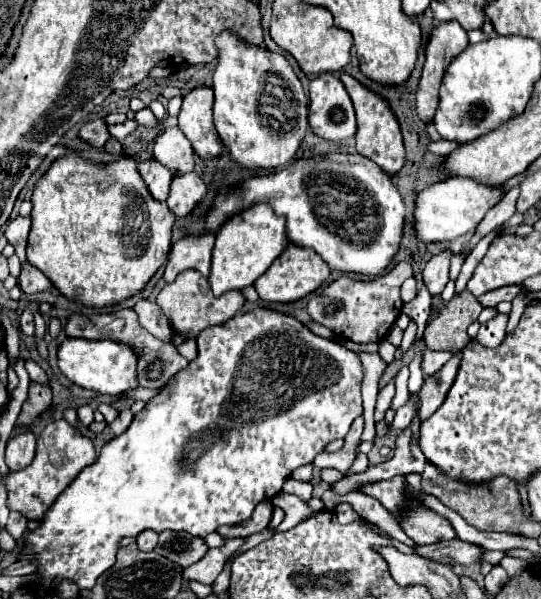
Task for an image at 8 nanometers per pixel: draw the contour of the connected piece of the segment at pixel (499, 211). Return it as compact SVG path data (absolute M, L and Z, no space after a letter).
M517 183L515 187L511 187L511 189L505 193L505 197L485 215L485 219L479 223L470 240L471 250L475 248L478 242L487 235L491 229L495 229L495 225L505 223L505 221L515 213L515 201L517 201L517 197L519 197L519 189L521 189L521 183Z

